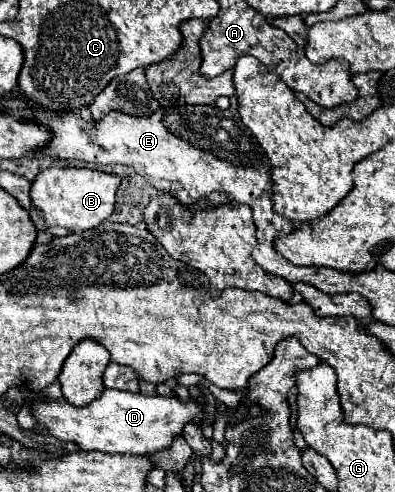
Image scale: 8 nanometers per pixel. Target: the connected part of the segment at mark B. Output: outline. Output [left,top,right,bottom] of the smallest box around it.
[32,166,120,232]

